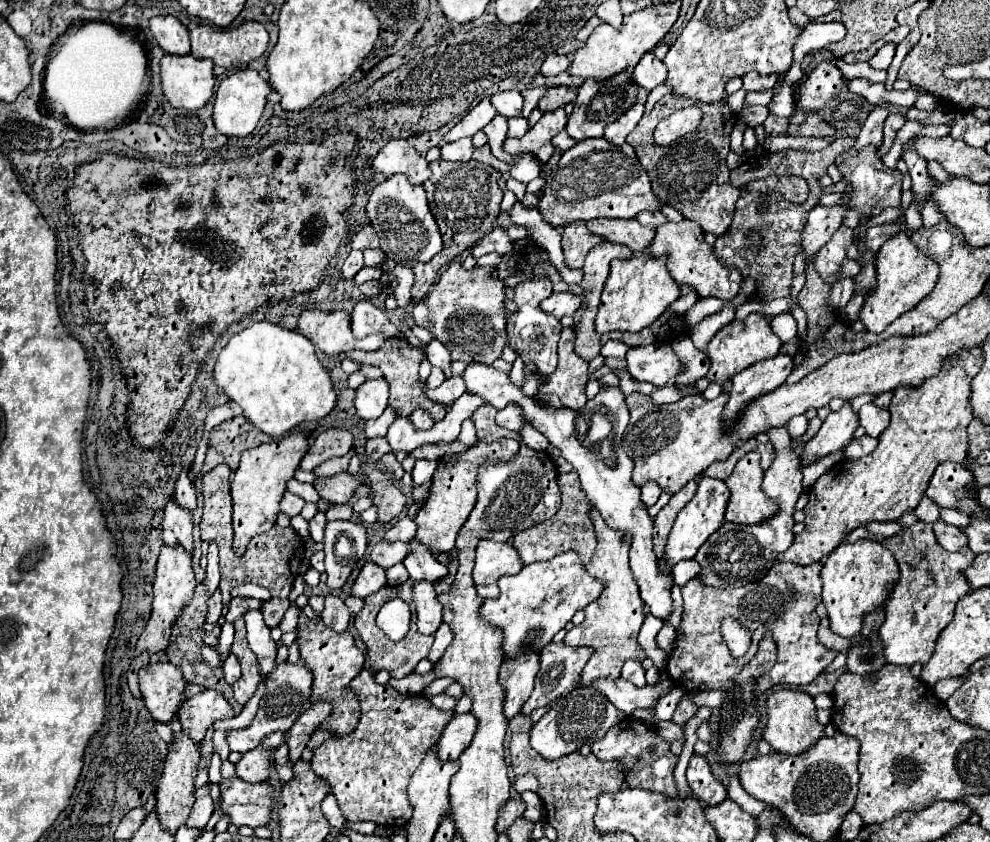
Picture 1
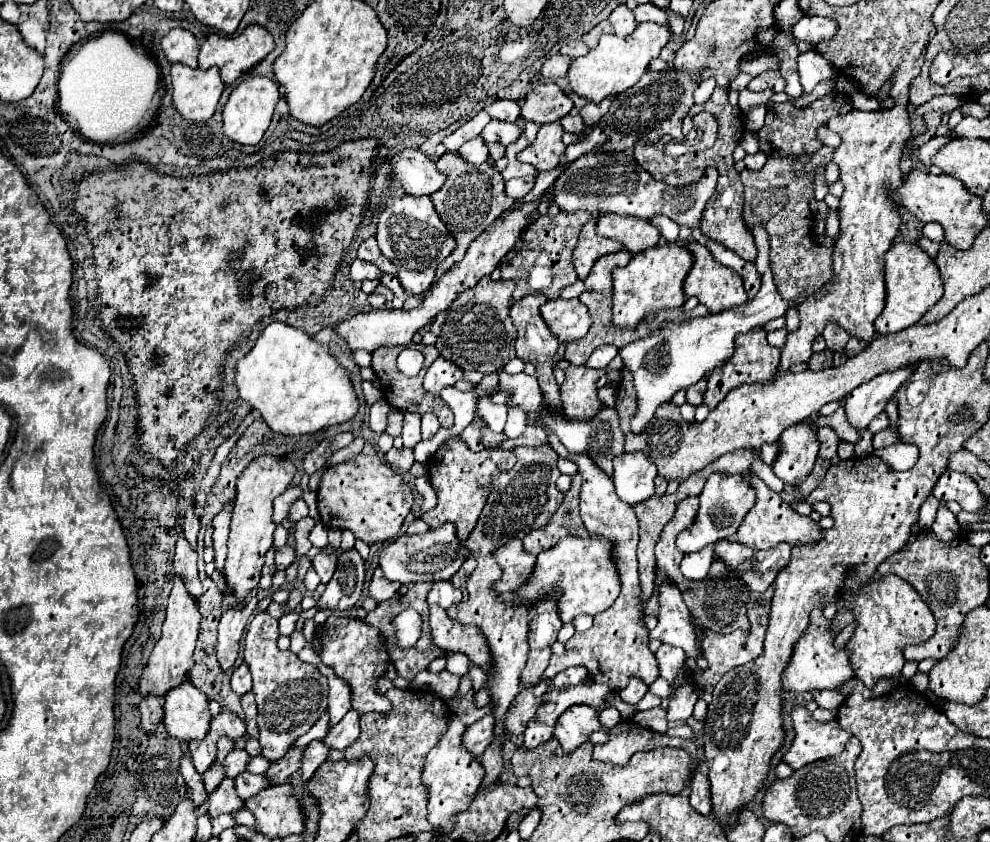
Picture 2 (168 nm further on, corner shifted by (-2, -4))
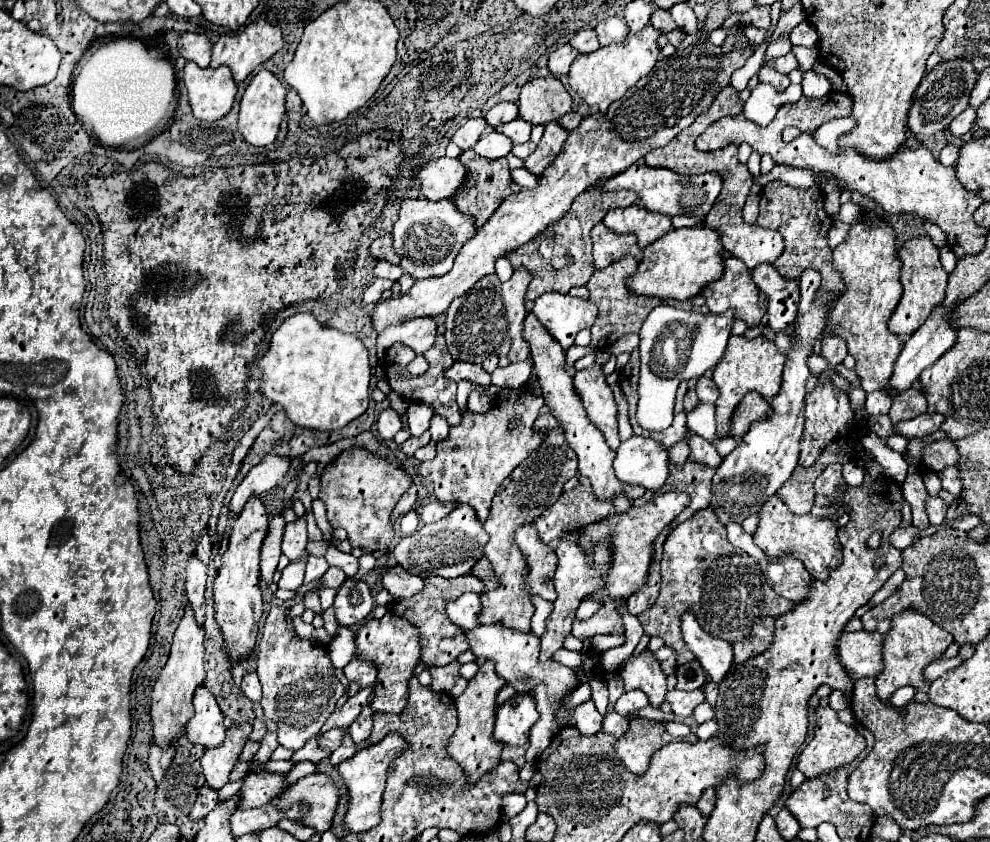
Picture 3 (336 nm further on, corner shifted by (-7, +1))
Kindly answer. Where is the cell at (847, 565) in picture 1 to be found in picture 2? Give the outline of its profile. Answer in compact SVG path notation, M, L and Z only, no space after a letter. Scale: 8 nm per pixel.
M850 573L846 577L842 605L852 609L856 619L856 629L848 641L848 651L856 677L862 679L868 689L874 689L880 679L902 683L904 647L928 641L932 633L936 633L936 621L916 589L896 575L886 575L880 581L874 577L870 583L858 585L856 575Z

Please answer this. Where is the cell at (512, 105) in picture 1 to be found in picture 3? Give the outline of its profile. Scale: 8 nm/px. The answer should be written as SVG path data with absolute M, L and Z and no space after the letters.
M499 102L495 104L487 114L485 114L485 120L489 122L489 126L497 126L497 124L503 124L503 122L511 122L519 118L519 108L517 104L513 102Z

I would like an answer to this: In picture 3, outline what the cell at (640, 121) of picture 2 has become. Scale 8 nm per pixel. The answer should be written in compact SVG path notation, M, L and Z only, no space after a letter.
M703 40L675 52L669 58L661 58L653 66L653 72L629 88L625 96L615 100L605 114L583 118L583 122L569 134L561 156L557 156L557 160L539 176L539 186L535 190L521 190L509 196L489 222L459 250L449 274L417 280L407 294L377 302L371 310L373 330L381 334L389 326L397 326L413 318L435 318L445 312L453 298L463 296L477 280L495 272L497 258L513 252L543 232L551 222L565 216L575 196L589 186L623 172L647 152L669 144L681 130L689 128L695 118L711 106L717 92L729 84L733 70L741 68L749 56L751 48L723 54L709 40Z

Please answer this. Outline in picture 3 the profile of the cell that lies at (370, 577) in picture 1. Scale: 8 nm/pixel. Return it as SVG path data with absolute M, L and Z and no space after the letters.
M393 566L383 576L383 588L391 592L393 598L409 598L423 588L423 580L415 574L405 572L401 566Z

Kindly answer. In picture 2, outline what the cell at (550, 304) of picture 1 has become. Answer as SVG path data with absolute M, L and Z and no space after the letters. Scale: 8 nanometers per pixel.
M580 299L546 301L540 307L540 313L542 313L542 319L546 321L550 333L560 343L572 343L572 341L582 339L592 325L590 313Z

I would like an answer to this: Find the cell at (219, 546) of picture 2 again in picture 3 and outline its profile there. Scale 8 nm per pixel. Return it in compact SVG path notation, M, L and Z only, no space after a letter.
M267 454L261 464L257 464L245 478L243 482L235 488L231 502L229 502L229 510L231 514L239 514L247 502L247 498L255 492L255 494L263 494L267 490L271 490L273 486L281 484L285 472L289 468L289 458L281 458L275 454Z

